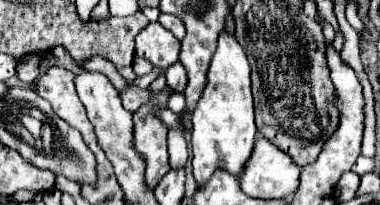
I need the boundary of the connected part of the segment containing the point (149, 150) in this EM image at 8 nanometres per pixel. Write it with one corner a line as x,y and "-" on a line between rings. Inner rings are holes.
164,88
160,92
150,90
150,100
144,108
138,108
132,114
133,144
142,154
146,162
146,184
148,188
156,188
164,174
168,174
168,148
166,148
166,124
154,116
154,108
168,108
168,98
172,96
172,88

